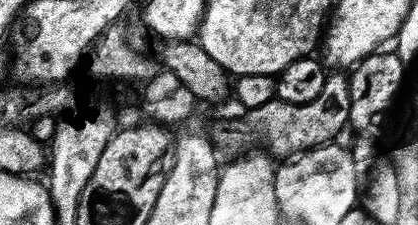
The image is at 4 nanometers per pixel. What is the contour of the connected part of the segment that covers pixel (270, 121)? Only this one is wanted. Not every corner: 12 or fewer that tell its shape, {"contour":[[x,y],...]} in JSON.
{"contour":[[328,72],[309,103],[274,97],[247,112],[266,148],[288,157],[349,125],[351,87]]}

